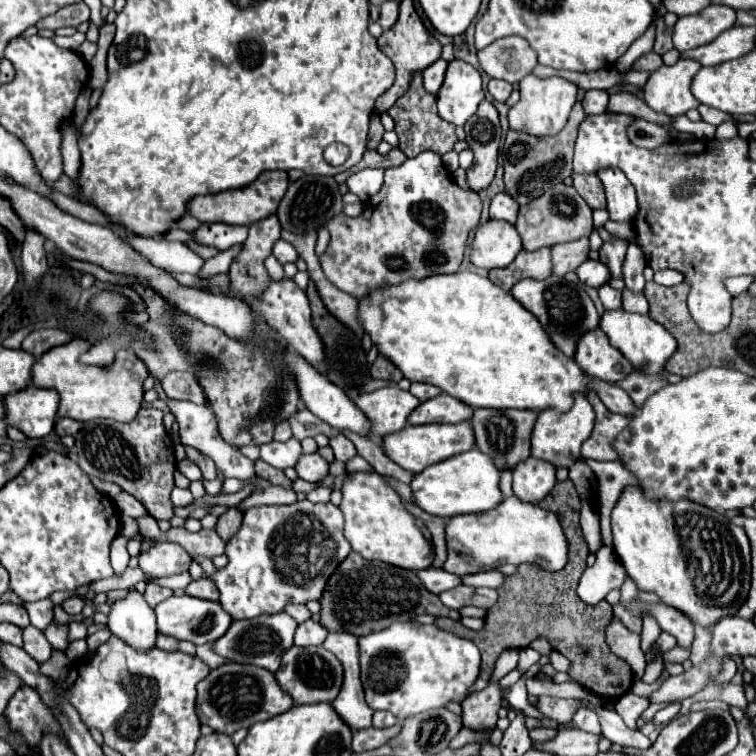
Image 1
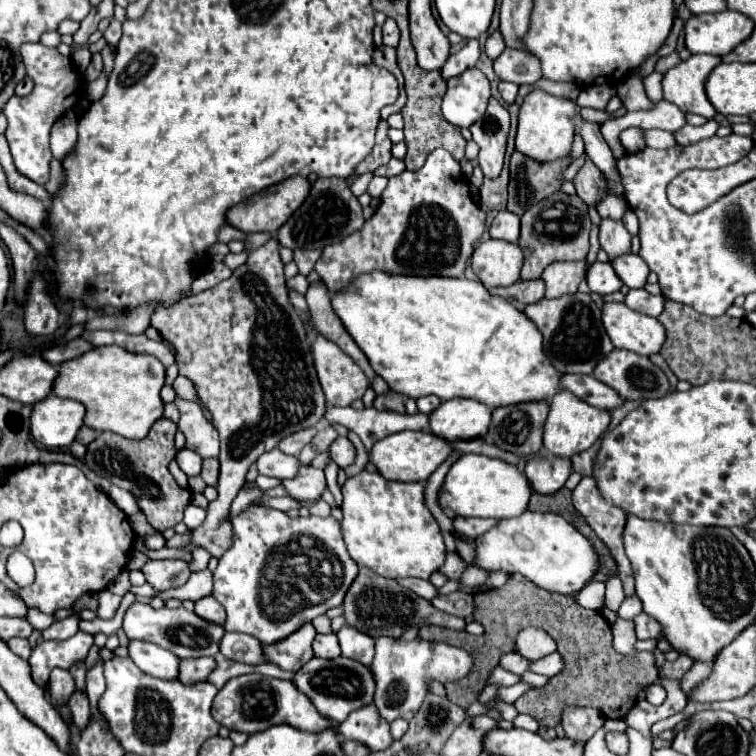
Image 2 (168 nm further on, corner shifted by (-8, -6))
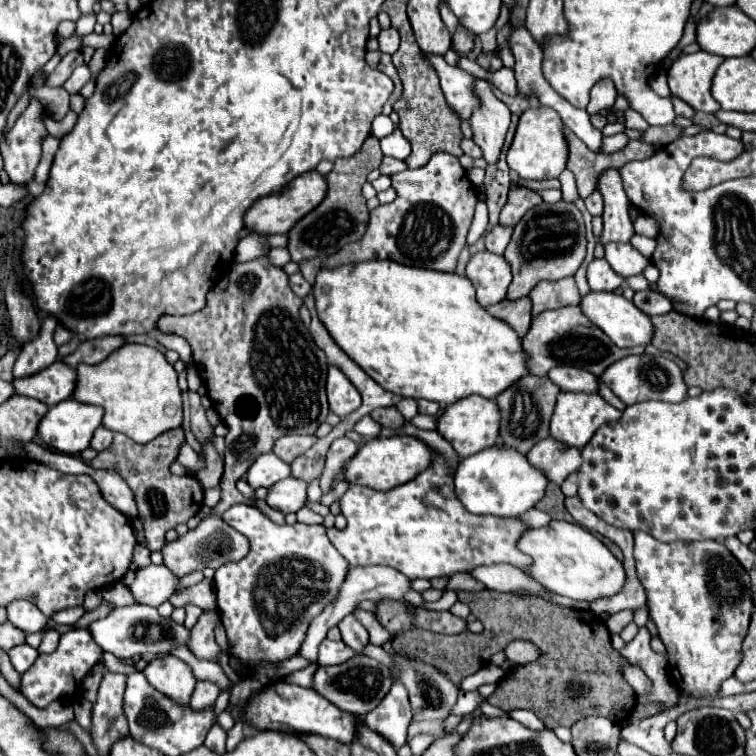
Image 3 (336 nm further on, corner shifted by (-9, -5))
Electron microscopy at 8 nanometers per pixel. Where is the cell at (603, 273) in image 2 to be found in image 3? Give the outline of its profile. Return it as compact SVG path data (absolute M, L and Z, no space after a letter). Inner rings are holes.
M594 259L588 265L588 283L592 291L614 291L624 283L624 279L608 265L606 259Z

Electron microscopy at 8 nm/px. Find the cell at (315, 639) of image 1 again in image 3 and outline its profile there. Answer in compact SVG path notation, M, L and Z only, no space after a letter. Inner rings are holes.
M324 639L320 643L320 655L318 655L318 665L338 665L348 659L352 659L354 653L348 649L342 641L330 641Z

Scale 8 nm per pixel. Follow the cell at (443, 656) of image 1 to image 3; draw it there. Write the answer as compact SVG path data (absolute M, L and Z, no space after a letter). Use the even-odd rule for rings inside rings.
M394 679L386 697L380 701L376 709L372 709L364 717L364 723L376 729L384 739L392 741L392 745L400 749L406 743L406 729L412 721L410 717L412 709L408 701L408 691L398 679Z

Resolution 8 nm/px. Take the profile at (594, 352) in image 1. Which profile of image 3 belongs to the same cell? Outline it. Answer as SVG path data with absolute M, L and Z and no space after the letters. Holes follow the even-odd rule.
M646 353L628 355L628 357L612 363L600 375L600 381L604 385L608 385L624 405L634 405L634 403L650 401L650 399L676 403L676 401L682 401L686 397L686 389L688 389L684 379L682 379L682 371L674 361L670 361L662 355L646 355Z

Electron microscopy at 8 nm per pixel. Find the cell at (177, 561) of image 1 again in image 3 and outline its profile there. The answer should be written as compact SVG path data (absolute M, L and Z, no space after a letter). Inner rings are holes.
M148 565L138 569L130 589L136 603L158 607L176 591L178 583L180 579L166 565Z

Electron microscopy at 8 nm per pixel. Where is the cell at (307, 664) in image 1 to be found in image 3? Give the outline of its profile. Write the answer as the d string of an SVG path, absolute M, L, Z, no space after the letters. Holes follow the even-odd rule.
M356 655L348 663L318 667L312 679L312 689L316 689L322 697L326 697L338 709L352 713L356 717L364 717L372 707L376 707L388 693L390 685L392 685L392 673L386 667L382 667L378 661L366 655Z

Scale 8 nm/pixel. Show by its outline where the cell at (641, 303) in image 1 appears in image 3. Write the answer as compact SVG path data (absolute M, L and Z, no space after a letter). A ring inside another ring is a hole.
M648 289L648 291L636 291L632 301L646 315L662 315L662 313L672 311L672 303L662 293L652 291L652 289Z

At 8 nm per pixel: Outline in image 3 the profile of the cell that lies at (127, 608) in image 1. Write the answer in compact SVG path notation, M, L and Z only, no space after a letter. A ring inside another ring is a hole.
M174 655L154 657L142 673L152 683L152 687L178 703L188 703L188 697L192 695L192 689L196 685L192 669Z

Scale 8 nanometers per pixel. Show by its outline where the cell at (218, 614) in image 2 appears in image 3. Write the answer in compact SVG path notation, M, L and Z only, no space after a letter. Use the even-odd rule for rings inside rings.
M206 609L198 617L196 625L192 627L192 653L200 659L216 661L220 649L214 641L214 627L220 623L220 615L216 609Z

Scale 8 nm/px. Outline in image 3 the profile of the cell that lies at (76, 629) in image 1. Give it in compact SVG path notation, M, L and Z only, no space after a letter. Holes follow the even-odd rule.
M88 629L70 630L61 635L58 647L54 652L38 655L38 659L32 663L32 667L22 675L20 691L36 707L46 707L54 699L72 699L80 691L80 683L82 683L84 675L100 659L102 659L102 649L100 649L100 645L96 645L96 641L92 639Z

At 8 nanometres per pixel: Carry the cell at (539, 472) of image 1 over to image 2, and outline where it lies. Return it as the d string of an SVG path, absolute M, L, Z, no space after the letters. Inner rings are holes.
M531 456L525 466L525 474L533 492L553 494L565 486L569 474L573 472L567 458L549 458L549 456Z

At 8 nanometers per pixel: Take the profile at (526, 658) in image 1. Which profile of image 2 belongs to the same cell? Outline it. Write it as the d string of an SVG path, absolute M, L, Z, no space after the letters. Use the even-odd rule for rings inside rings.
M497 666L493 672L491 672L491 678L487 680L487 684L497 684L497 686L513 686L519 682L519 676L513 674L513 672L507 672L503 670L501 666Z

